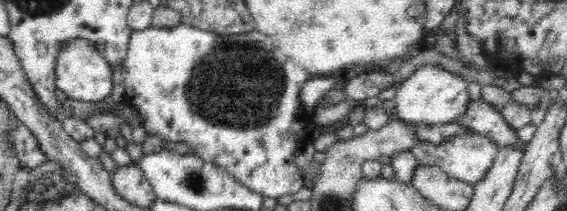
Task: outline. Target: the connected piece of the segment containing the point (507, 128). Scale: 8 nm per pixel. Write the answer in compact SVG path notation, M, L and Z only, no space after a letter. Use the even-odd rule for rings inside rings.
M470 99L465 112L455 121L471 133L485 135L498 147L524 150L527 146L519 139L517 129L505 122L500 110L483 99Z

